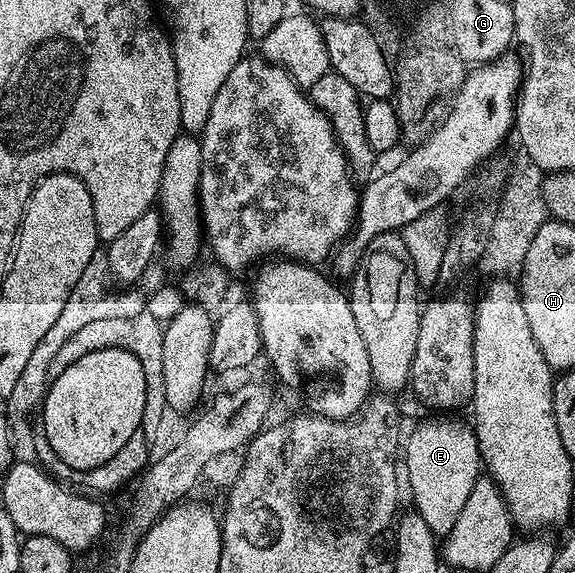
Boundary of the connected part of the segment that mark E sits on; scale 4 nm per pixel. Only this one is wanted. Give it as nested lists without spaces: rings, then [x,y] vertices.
[[[462,419],[419,422],[411,439],[404,444],[404,462],[412,479],[413,510],[424,517],[435,537],[452,533],[452,527],[460,518],[460,509],[464,509],[464,501],[468,501],[468,493],[472,493],[472,485],[476,485],[483,470],[473,426]]]

